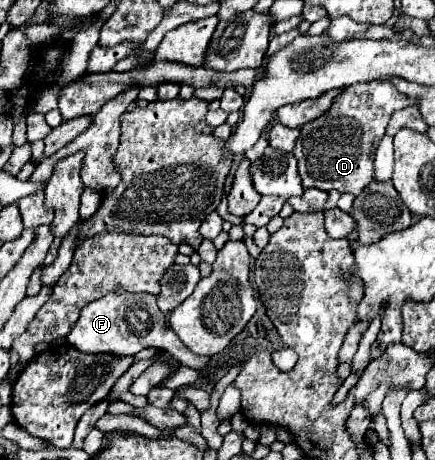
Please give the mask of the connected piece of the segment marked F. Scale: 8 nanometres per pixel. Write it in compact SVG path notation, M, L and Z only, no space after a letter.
M113 291L105 297L89 303L81 309L79 319L71 327L71 333L67 335L67 341L83 351L83 353L113 353L113 355L135 355L147 347L157 347L159 351L171 353L181 365L187 365L191 369L205 369L209 363L207 357L189 353L181 339L171 331L165 329L165 315L157 307L157 297L151 293L129 293L129 291Z

